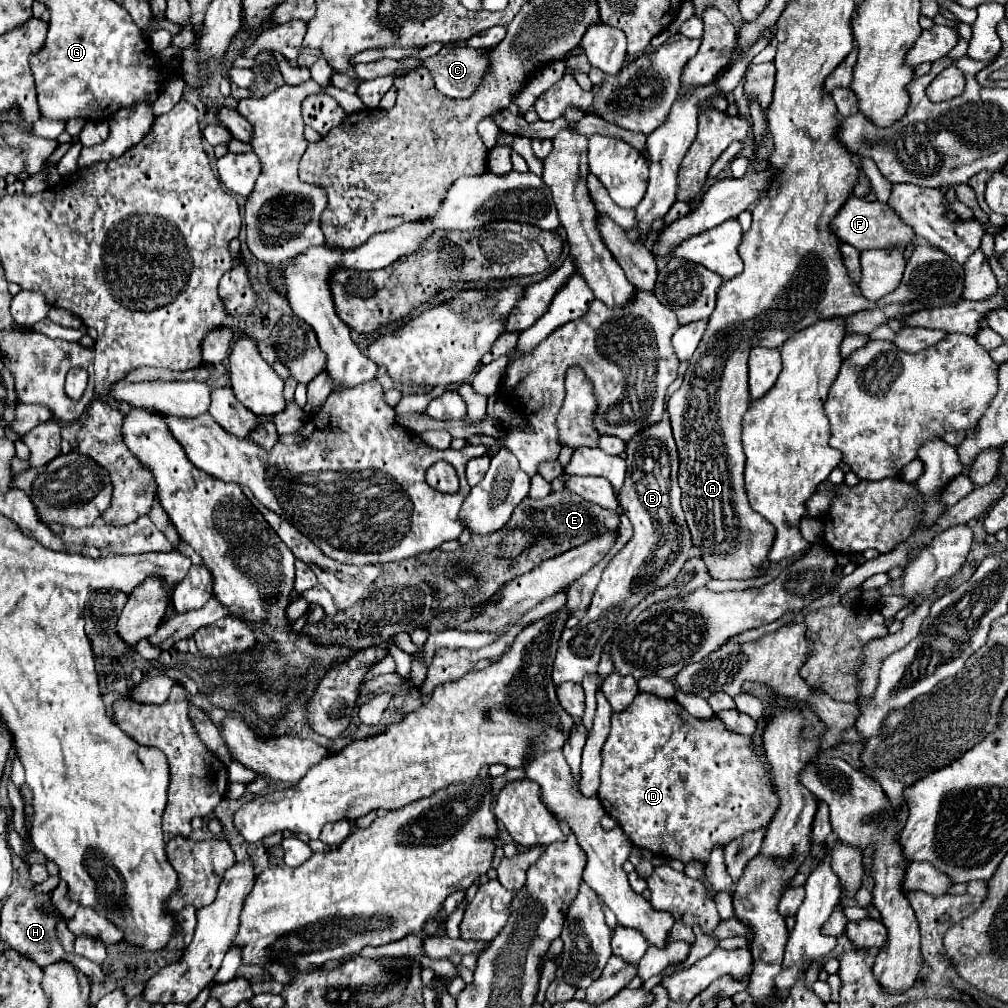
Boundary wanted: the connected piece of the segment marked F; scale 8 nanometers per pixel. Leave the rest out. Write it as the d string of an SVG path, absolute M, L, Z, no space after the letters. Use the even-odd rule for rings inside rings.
M856 195L848 197L848 201L842 205L842 209L838 211L838 215L830 225L838 241L848 243L860 251L876 249L876 247L902 247L910 243L910 239L914 237L914 231L886 203L880 203L880 201L872 203Z

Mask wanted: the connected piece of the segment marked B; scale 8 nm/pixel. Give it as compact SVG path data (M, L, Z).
M668 413L658 425L642 429L626 443L626 481L616 497L634 527L634 535L606 565L586 615L576 627L562 631L552 669L554 685L564 681L582 683L586 675L596 673L604 643L626 621L628 613L646 597L646 591L654 593L670 585L690 557L692 539L680 507L678 451Z

